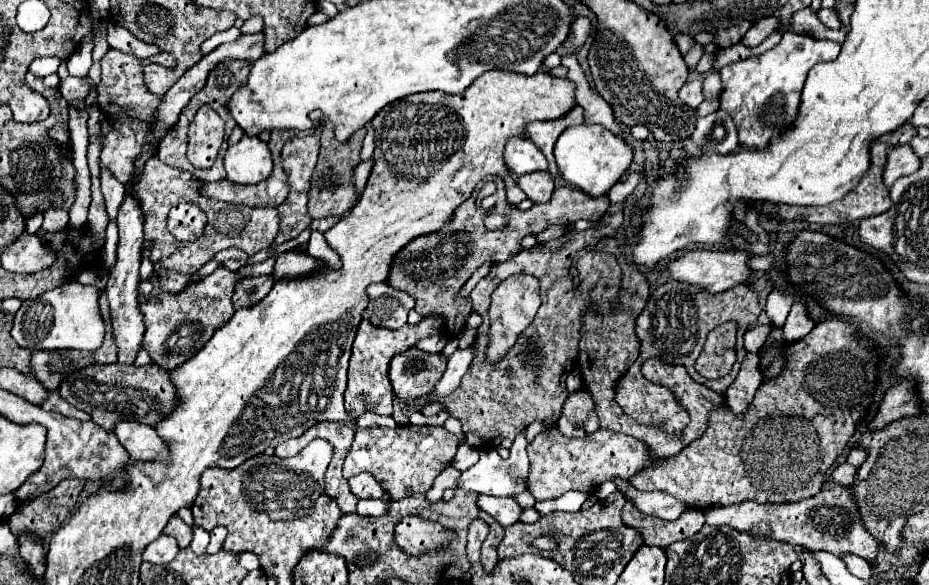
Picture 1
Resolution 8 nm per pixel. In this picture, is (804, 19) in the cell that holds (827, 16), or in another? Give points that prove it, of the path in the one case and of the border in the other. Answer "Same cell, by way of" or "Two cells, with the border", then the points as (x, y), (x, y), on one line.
Two cells, with the border (817, 13), (818, 18), (828, 28), (831, 28), (832, 30), (843, 28)

